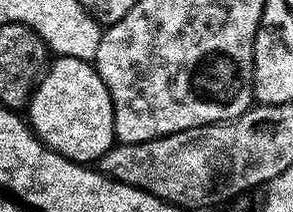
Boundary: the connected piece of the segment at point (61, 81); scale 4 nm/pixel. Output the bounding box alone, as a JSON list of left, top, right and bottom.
[25,55,116,165]

